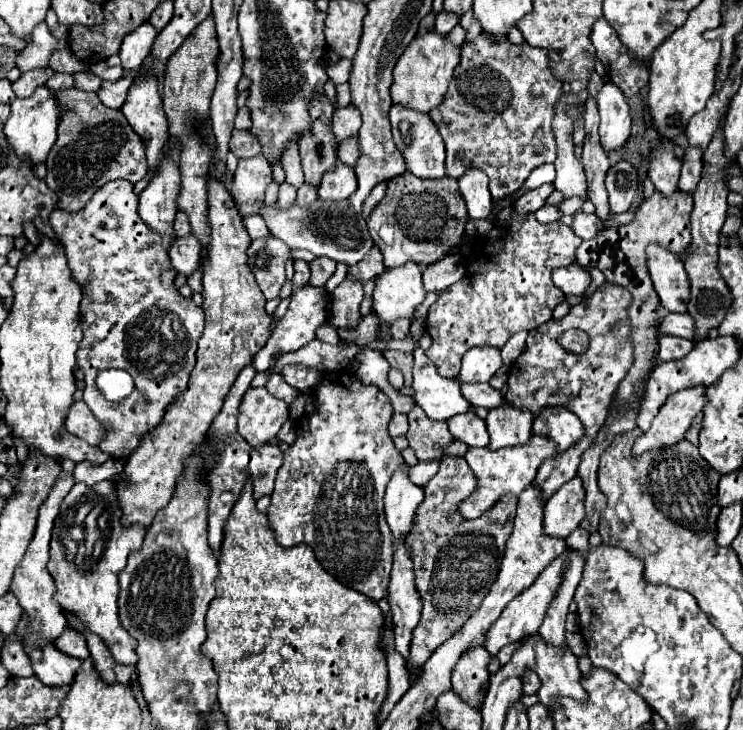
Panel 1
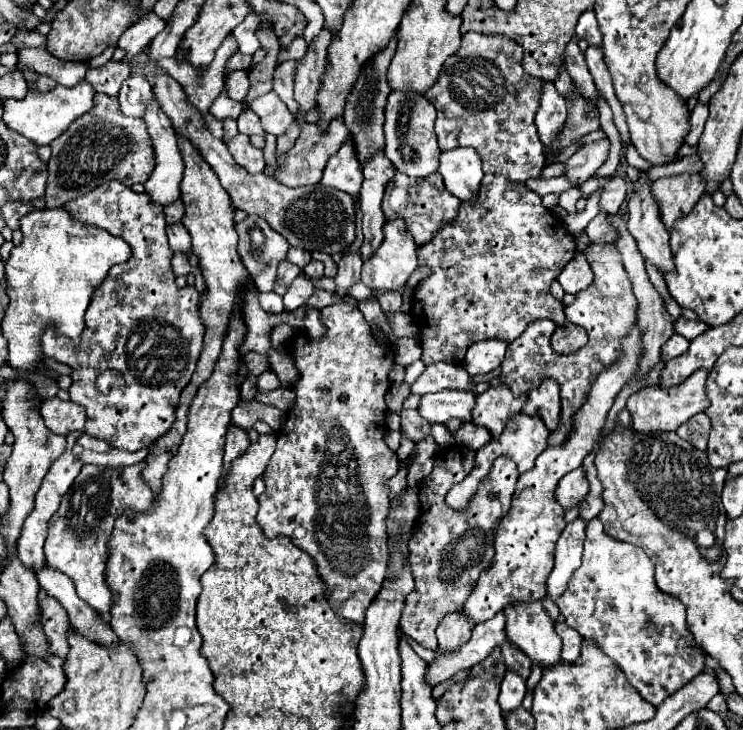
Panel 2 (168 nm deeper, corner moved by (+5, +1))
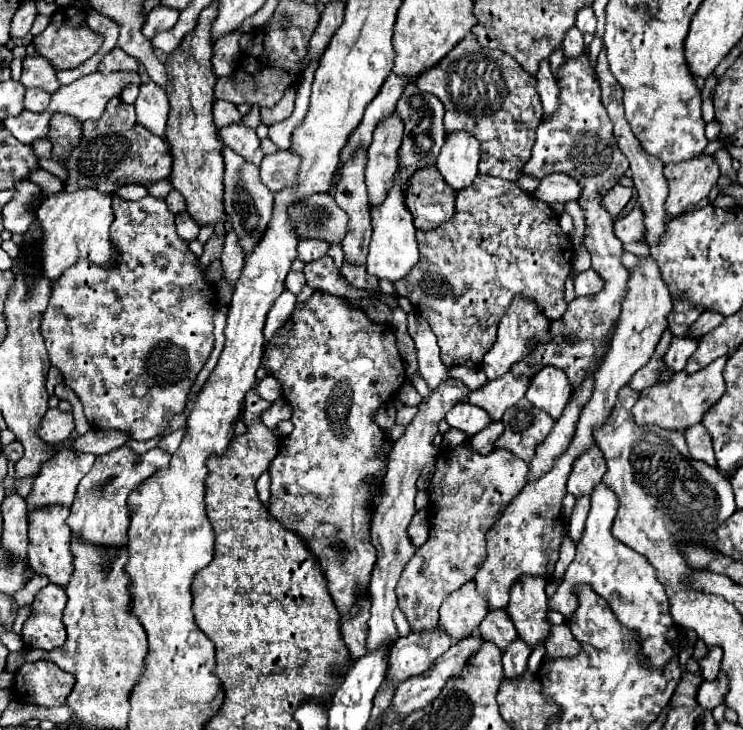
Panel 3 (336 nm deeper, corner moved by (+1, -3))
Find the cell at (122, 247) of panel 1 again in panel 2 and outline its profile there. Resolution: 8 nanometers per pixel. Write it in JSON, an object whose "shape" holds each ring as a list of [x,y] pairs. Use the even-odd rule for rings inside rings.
{"shape":[[[107,181],[85,197],[69,201],[65,209],[79,221],[97,225],[101,229],[107,229],[111,235],[119,235],[121,239],[125,239],[131,245],[133,255],[125,263],[115,265],[107,273],[105,281],[93,291],[91,303],[85,311],[85,329],[77,345],[75,341],[69,341],[69,337],[57,337],[57,333],[45,333],[41,345],[45,349],[45,357],[55,357],[59,363],[65,363],[73,369],[73,383],[69,387],[69,395],[73,403],[85,407],[85,433],[103,439],[117,449],[139,451],[169,431],[175,421],[175,409],[179,405],[181,391],[195,373],[205,337],[205,325],[199,317],[201,295],[195,287],[175,285],[175,273],[171,269],[173,253],[169,253],[169,243],[165,235],[165,215],[161,205],[153,205],[153,201],[149,201],[147,193],[135,193],[119,181]],[[107,369],[115,369],[125,381],[125,391],[117,405],[105,401],[105,397],[97,393],[95,387],[97,377]]]}

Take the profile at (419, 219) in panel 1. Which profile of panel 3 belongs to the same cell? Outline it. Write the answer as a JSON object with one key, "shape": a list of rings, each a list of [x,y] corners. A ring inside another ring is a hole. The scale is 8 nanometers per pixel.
{"shape":[[[437,167],[421,169],[421,173],[413,173],[413,177],[409,179],[409,187],[405,189],[405,205],[413,215],[415,227],[419,231],[431,231],[431,229],[439,227],[441,223],[445,223],[449,217],[453,217],[455,191],[449,189],[449,185],[445,185],[445,179],[437,171]]]}

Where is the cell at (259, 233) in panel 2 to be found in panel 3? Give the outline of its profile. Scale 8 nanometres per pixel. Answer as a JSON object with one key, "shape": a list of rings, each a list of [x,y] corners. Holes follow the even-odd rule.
{"shape":[[[223,145],[223,157],[225,157],[225,211],[239,237],[241,249],[247,255],[257,247],[257,243],[263,239],[269,227],[269,221],[273,217],[273,193],[265,189],[259,177],[259,167],[249,165],[239,153],[235,153],[227,145]]]}

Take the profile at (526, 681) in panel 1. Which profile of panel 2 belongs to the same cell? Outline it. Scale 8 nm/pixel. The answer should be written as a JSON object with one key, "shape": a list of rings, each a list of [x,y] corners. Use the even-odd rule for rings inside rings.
{"shape":[[[505,639],[505,645],[501,645],[499,649],[501,649],[501,655],[505,659],[505,665],[511,671],[519,673],[523,679],[527,679],[529,673],[531,673],[531,661],[529,661],[529,657],[521,655],[515,645],[509,645],[509,639]]]}

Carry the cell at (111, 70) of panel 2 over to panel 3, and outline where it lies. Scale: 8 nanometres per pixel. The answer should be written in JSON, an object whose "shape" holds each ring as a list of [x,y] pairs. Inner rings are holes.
{"shape":[[[115,47],[109,55],[105,55],[99,67],[101,67],[101,71],[105,71],[105,73],[115,71],[138,72],[139,70],[138,62],[135,61],[133,57],[129,57],[129,55],[127,55],[123,49],[119,49],[119,47]]]}

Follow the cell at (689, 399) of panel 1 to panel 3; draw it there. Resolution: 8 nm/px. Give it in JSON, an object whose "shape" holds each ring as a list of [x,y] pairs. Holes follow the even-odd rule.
{"shape":[[[721,357],[707,365],[705,369],[689,375],[685,371],[679,371],[671,377],[671,381],[647,387],[639,393],[637,403],[633,405],[633,419],[637,425],[659,425],[669,431],[685,431],[687,427],[701,423],[705,411],[721,399],[725,393],[725,381],[723,381],[723,367],[727,357]]]}

